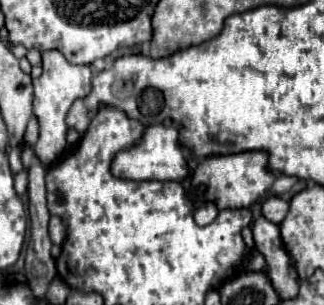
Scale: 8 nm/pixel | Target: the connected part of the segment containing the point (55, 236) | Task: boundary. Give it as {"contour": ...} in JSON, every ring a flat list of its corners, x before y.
{"contour":[[50,216,50,240,52,244,62,244,66,238,66,228,58,216]]}

